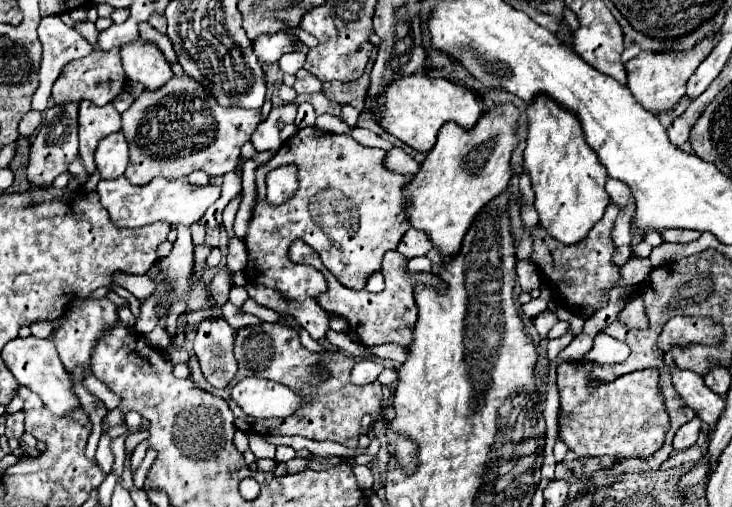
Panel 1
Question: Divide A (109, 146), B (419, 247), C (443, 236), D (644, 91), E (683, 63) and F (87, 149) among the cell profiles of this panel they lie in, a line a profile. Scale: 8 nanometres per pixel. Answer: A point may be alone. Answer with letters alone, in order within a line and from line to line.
A
B
C
D E
F

